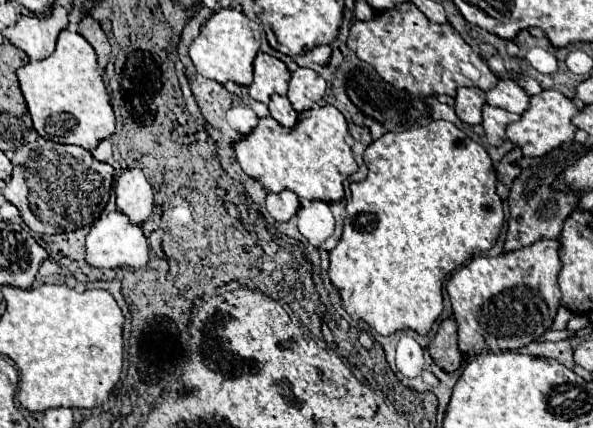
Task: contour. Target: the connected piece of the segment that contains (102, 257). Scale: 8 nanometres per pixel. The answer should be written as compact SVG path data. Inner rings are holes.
M111 211L105 217L101 217L89 231L87 235L87 245L85 245L85 255L87 255L87 263L91 263L93 267L143 267L149 261L149 245L147 239L143 235L141 225L131 223L129 217L121 211Z

